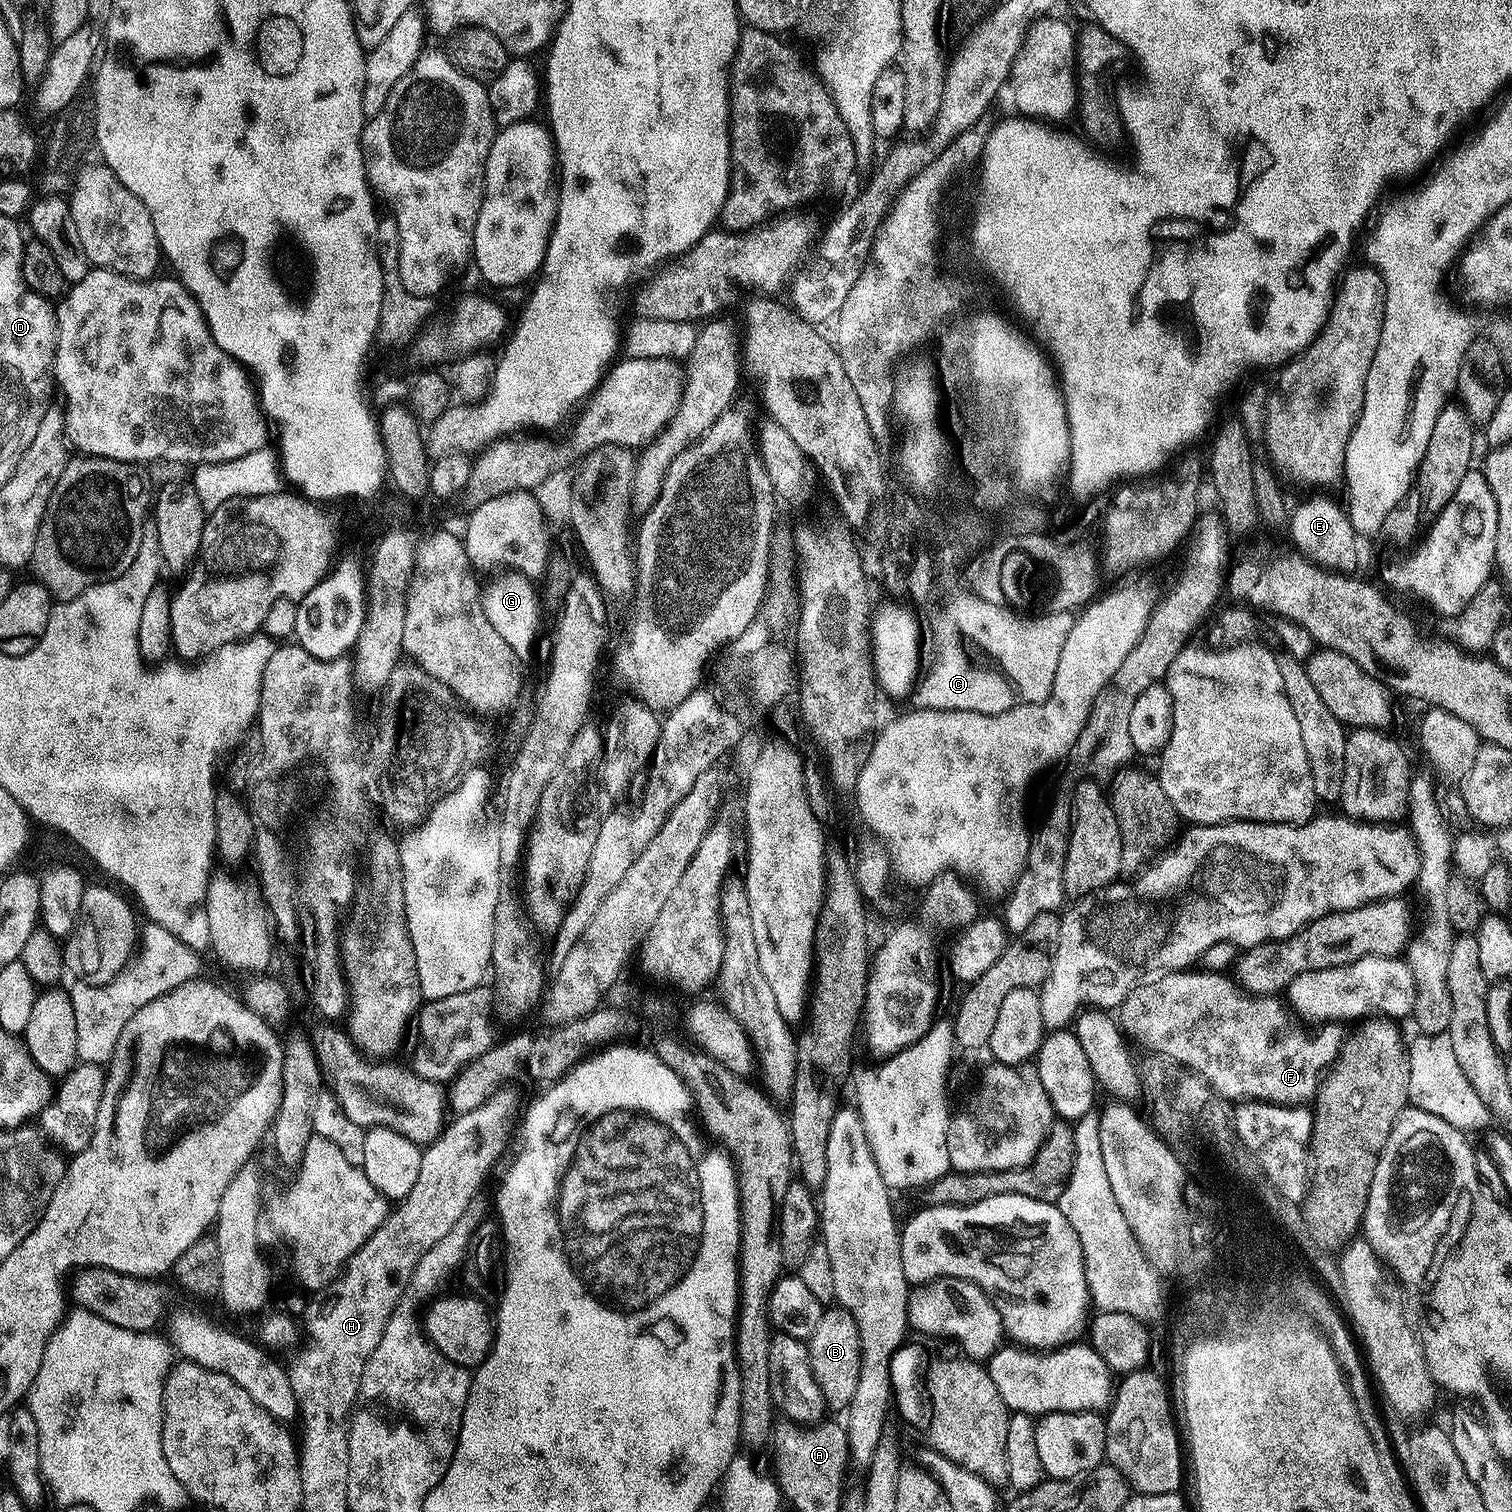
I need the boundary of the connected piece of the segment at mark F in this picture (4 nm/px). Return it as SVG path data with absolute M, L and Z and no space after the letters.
M1181 970L1157 976L1160 984L1155 984L1152 978L1145 980L1148 988L1143 988L1141 983L1135 985L1118 1009L1121 1033L1134 1045L1137 1040L1144 1040L1144 1024L1152 1024L1152 1028L1148 1028L1148 1040L1152 1040L1152 1050L1160 1048L1156 1055L1163 1057L1166 1052L1172 1052L1172 1062L1197 1072L1217 1097L1225 1096L1231 1102L1307 1105L1316 1095L1322 1073L1339 1055L1344 1040L1341 1025L1325 1023L1317 1036L1303 1036L1288 1021L1289 1009L1283 1003L1280 1005L1275 995L1251 995L1243 991L1235 979L1226 977L1219 972Z

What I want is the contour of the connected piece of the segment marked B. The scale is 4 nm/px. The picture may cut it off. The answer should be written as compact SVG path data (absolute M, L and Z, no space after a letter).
M829 1307L820 1317L812 1335L807 1337L806 1343L812 1373L816 1376L825 1405L829 1409L847 1409L848 1403L854 1398L854 1389L858 1386L860 1373L860 1339L854 1318L845 1308Z

